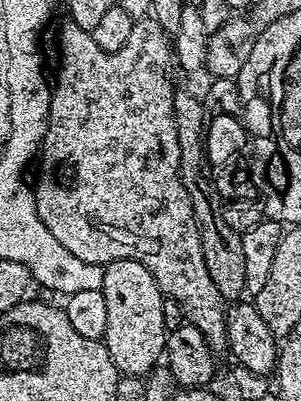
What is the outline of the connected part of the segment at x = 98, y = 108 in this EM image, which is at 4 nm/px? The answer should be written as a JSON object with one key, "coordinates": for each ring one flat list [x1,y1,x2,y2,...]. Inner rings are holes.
{"coordinates":[[145,17,136,21,133,32,129,32,129,41,125,48,117,48,117,52,105,52,97,48,97,40,93,40,90,32,85,32,75,22,64,21,59,30,59,71,53,74,51,88,51,103,47,117,47,131,43,137,41,153,37,158,39,175,34,175,33,189,37,216,41,216,41,224,49,228,49,233,63,245,66,250,73,252,77,260,85,260,85,264,106,266,108,262,118,258,136,258,145,268,151,270,152,276,168,298,179,302,184,319,190,325,196,326,205,336,207,346,212,355,226,355,227,348,227,306,221,292,217,292,217,284,209,277,209,268,205,268,205,252,201,252,201,236,199,225,193,212,193,204,189,200,189,192,185,192,185,184,181,184,179,175,179,157,181,148,177,144,177,128,175,127,175,96,176,87,171,87,171,68,173,69,173,38,153,17]]}

